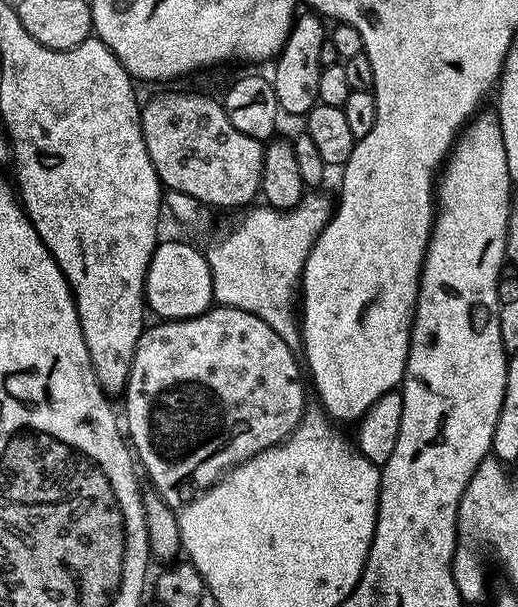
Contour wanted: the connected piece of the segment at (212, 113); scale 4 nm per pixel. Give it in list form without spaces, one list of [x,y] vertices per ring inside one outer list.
[[[162,93],[159,97],[152,98],[147,105],[145,102],[141,111],[144,143],[148,147],[152,167],[156,167],[156,175],[166,189],[192,195],[192,199],[215,210],[241,210],[251,204],[249,201],[253,197],[259,196],[264,167],[263,142],[252,139],[252,135],[244,135],[244,131],[236,131],[236,127],[232,127],[232,119],[228,119],[221,100],[213,101],[212,98],[201,97],[198,93],[178,93],[175,97],[170,93]]]

